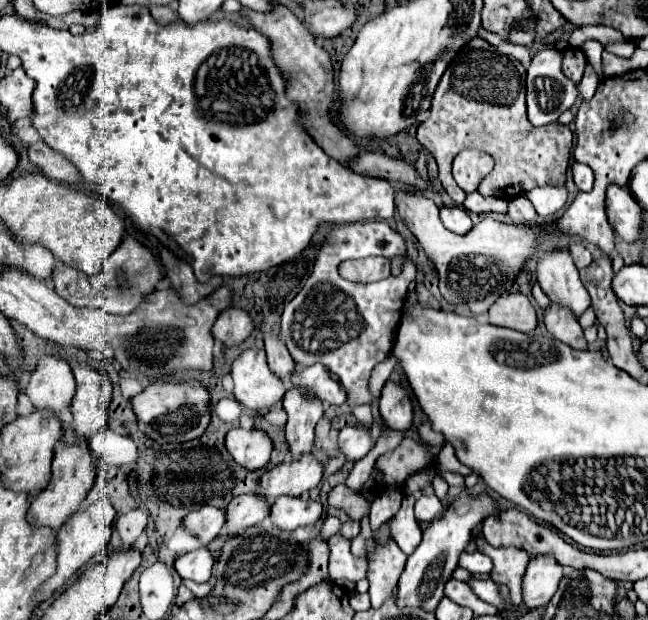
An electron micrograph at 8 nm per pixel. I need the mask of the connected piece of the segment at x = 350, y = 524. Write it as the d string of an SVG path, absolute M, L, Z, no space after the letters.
M329 508L327 510L328 515L335 515L342 521L342 526L338 533L344 537L352 540L357 537L361 532L361 525L359 521L352 521L348 518L345 512L337 510L336 508Z

